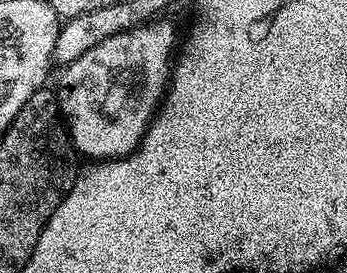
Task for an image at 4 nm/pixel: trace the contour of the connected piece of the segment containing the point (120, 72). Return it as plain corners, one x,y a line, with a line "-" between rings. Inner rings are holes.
149,21
144,25
130,28
133,43
129,43
129,31
125,31
127,49
131,45
131,49
127,51
127,57
125,59
117,57
115,61
111,59
111,63
109,59
99,59
99,63
95,65
99,67
99,71
95,69
95,75
93,75
93,69
89,69
89,75
85,75
85,77
91,77
91,81
87,83
91,87
89,89
85,87
85,93
73,95
71,99
73,109
71,109
71,118
67,120
67,130
70,139
73,140
74,152
78,156
86,155
86,160
89,161
119,159
123,155
130,155
140,145
146,129
149,128
147,115
152,115
151,105
154,105
155,99
160,99
159,93
166,93
167,87
163,81
168,80
171,75
168,66
161,66
170,62
175,51
175,47
167,47
166,53
163,49
165,43
159,43
159,45
151,43
149,47
153,49
141,49
149,41
167,39
167,43
175,43
175,31
172,25
157,22
-
139,63
143,65
143,69
139,69
-
111,75
115,77
115,87
111,87
-
131,87
137,87
137,89
131,89

